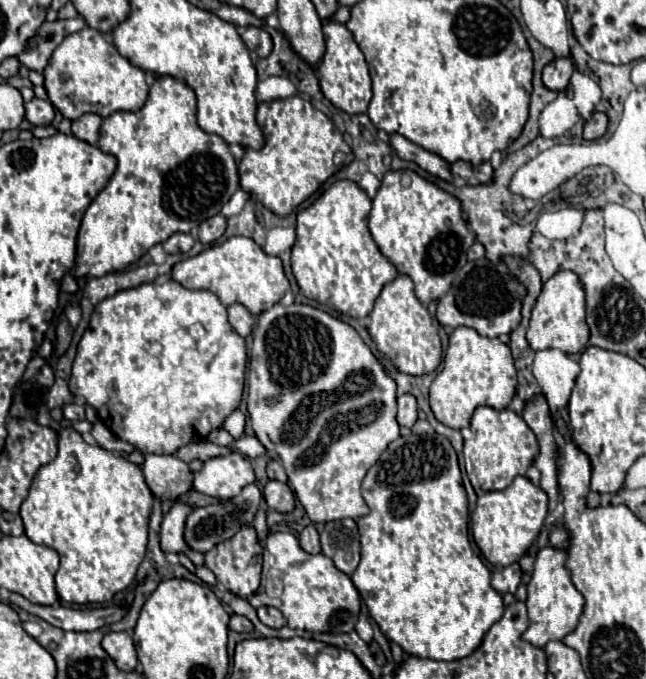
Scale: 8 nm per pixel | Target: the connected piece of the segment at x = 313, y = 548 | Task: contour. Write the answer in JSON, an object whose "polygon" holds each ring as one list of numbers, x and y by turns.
{"polygon":[[310,524,300,532,300,546,308,552,308,554,320,554,320,538,316,528]]}

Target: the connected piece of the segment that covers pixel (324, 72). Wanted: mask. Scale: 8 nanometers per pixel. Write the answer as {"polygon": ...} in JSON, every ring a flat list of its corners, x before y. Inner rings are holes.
{"polygon":[[324,22,324,36,326,36,326,50,324,58,318,62,318,84,322,94,340,110,348,114,362,114,368,110,372,98,372,80,368,72,368,64,364,54,360,52,358,44,354,42,350,30,338,22]]}

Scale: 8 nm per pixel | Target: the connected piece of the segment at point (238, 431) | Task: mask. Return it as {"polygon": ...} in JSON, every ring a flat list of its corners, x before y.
{"polygon":[[236,410,226,422,224,422,224,428,234,436,234,438,240,438,244,434,244,414,240,410]]}

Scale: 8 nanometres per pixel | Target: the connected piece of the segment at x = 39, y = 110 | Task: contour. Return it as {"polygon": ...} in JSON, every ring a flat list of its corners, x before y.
{"polygon":[[34,98,26,104,26,120,34,126,48,126,54,120,54,108,48,100]]}

